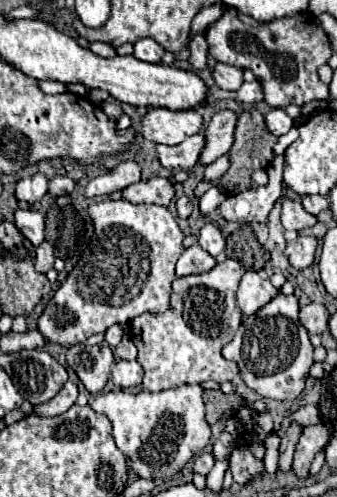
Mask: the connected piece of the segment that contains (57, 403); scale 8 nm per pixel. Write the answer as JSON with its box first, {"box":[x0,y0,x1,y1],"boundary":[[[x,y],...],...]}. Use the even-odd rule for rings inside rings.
{"box":[33,381,77,417],"boundary":[[[67,381],[63,389],[49,403],[35,407],[33,413],[43,415],[43,417],[55,417],[55,415],[65,413],[71,405],[75,405],[75,401],[77,401],[77,385],[73,381]]]}

